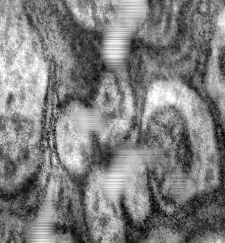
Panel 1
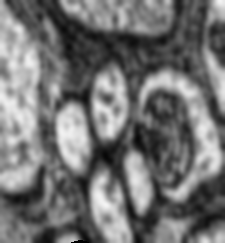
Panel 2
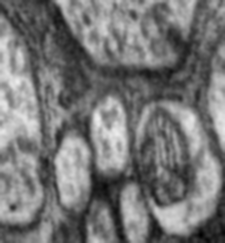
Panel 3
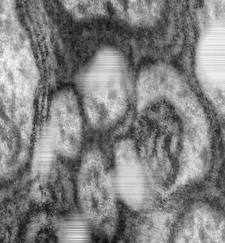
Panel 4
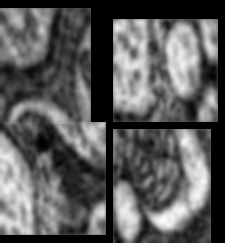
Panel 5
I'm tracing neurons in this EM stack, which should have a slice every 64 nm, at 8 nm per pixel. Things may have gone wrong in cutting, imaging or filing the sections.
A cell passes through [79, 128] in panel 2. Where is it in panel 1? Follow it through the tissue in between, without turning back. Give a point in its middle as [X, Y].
[73, 132]

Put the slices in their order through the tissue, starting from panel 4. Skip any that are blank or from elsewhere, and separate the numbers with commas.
4, 1, 2, 5, 3

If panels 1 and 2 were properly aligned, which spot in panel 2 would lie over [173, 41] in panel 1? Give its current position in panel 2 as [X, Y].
[165, 23]

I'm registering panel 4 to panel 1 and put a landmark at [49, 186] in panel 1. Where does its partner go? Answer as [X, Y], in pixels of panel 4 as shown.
[41, 182]

